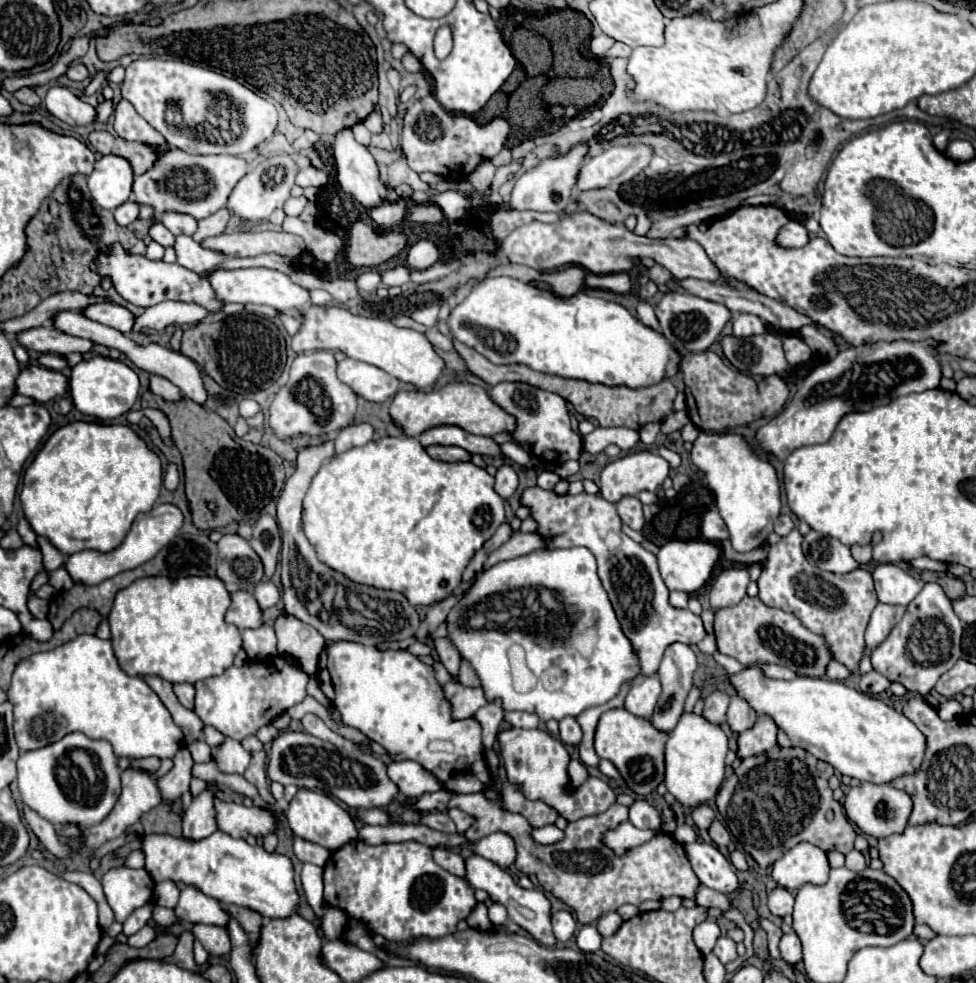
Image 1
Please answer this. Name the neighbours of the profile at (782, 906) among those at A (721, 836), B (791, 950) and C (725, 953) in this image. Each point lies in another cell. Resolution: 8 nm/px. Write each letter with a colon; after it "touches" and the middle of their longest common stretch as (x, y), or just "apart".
A: apart
B: apart
C: apart

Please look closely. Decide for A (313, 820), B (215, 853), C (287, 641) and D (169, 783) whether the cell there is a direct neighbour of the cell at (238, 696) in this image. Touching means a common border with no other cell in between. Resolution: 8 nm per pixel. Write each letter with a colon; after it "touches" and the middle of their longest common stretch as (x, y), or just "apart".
A: apart
B: apart
C: touches (295, 664)
D: apart

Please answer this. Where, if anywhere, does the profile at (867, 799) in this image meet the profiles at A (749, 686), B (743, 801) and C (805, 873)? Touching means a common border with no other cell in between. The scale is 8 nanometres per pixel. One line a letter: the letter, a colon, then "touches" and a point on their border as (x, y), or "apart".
A: touches (876, 784)
B: touches (845, 813)
C: apart

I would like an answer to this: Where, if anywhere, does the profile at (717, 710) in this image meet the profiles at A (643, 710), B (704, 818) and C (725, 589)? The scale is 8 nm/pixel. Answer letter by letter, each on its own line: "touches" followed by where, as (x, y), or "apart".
A: apart
B: apart
C: apart

